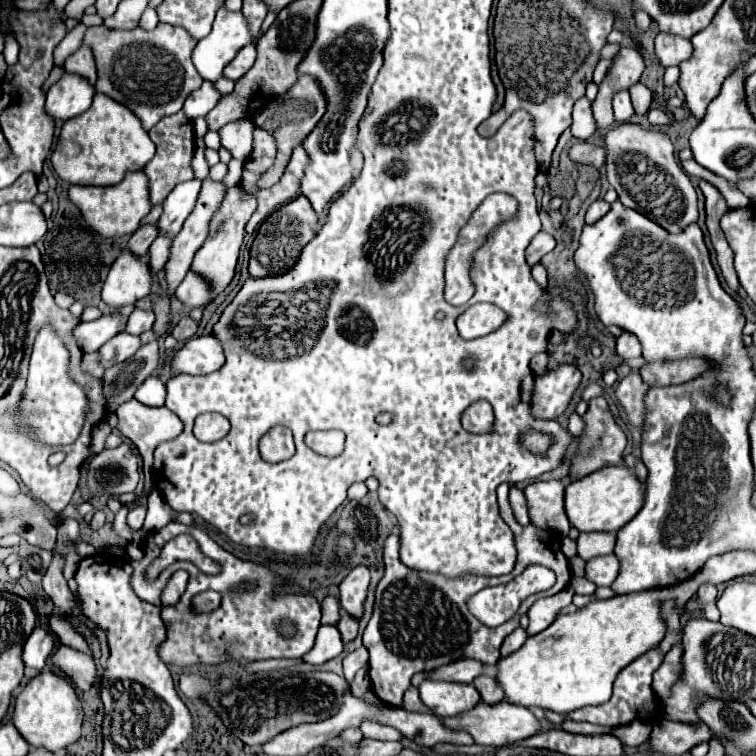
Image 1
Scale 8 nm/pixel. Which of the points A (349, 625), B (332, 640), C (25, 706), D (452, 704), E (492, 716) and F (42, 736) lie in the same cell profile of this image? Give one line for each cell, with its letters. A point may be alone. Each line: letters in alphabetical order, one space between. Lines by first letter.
A
B
C F
D
E

